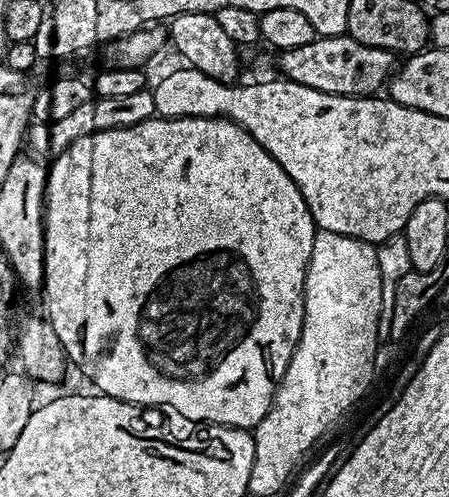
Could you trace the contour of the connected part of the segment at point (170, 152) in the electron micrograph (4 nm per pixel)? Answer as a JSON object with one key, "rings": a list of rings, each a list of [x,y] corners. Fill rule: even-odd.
{"rings":[[[154,116],[143,123],[135,123],[135,127],[119,127],[111,131],[99,131],[91,135],[83,135],[83,139],[75,139],[71,147],[67,147],[63,152],[56,154],[52,158],[53,166],[50,164],[47,169],[47,180],[45,183],[45,305],[49,308],[47,320],[55,327],[55,335],[59,335],[59,343],[63,343],[66,358],[73,361],[93,380],[92,388],[98,394],[114,397],[120,401],[129,401],[132,405],[147,405],[150,407],[166,407],[170,405],[174,409],[172,412],[177,417],[186,417],[198,423],[208,423],[210,425],[230,425],[236,429],[254,430],[257,424],[267,415],[267,411],[273,402],[273,396],[277,390],[277,382],[287,371],[291,355],[297,349],[297,344],[303,331],[305,322],[305,272],[311,259],[311,247],[318,230],[313,224],[313,216],[299,191],[299,187],[271,159],[271,155],[243,127],[227,117],[158,117]]]}

